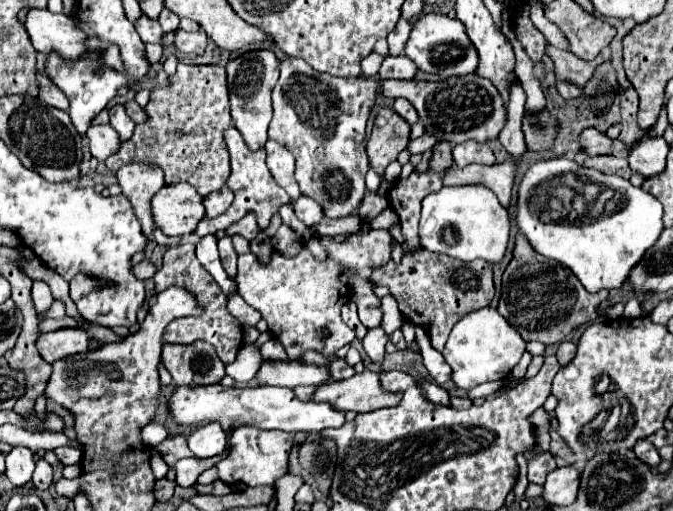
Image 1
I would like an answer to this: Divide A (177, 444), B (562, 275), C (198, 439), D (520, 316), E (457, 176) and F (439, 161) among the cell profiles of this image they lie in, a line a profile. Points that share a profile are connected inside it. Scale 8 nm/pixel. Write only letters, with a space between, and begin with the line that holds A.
A
B D
C
E
F

